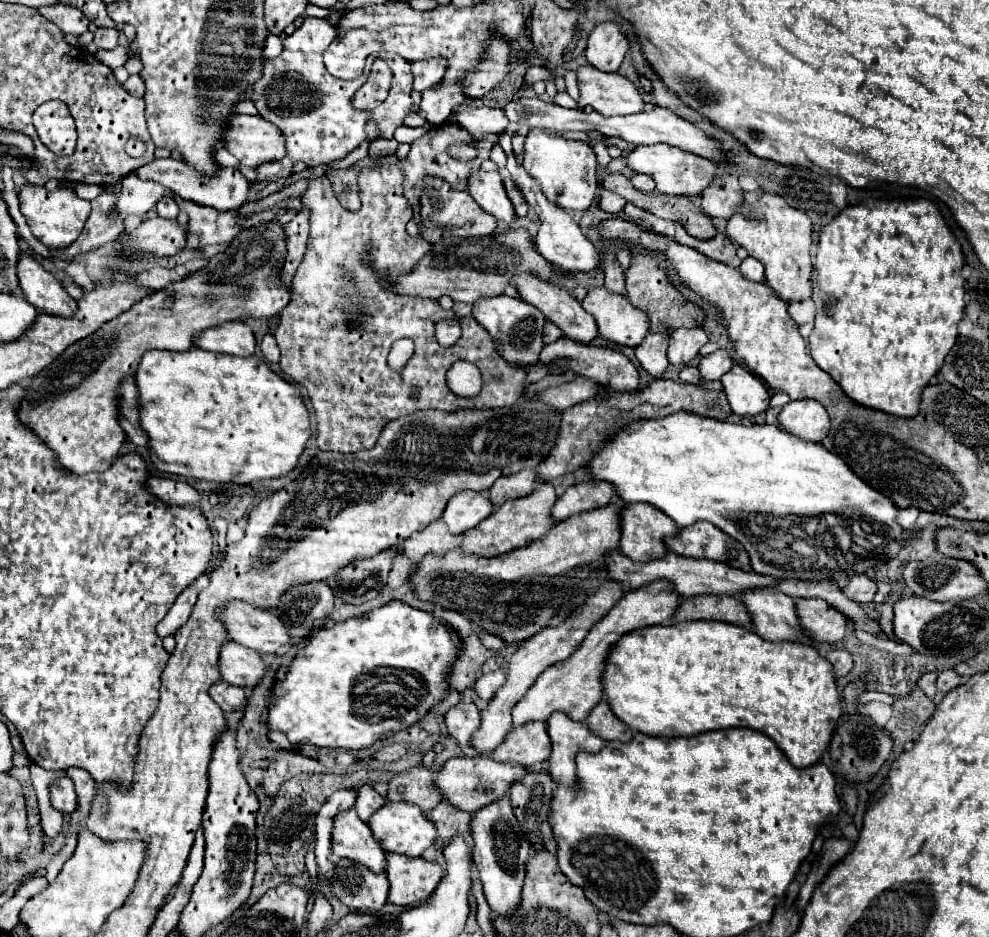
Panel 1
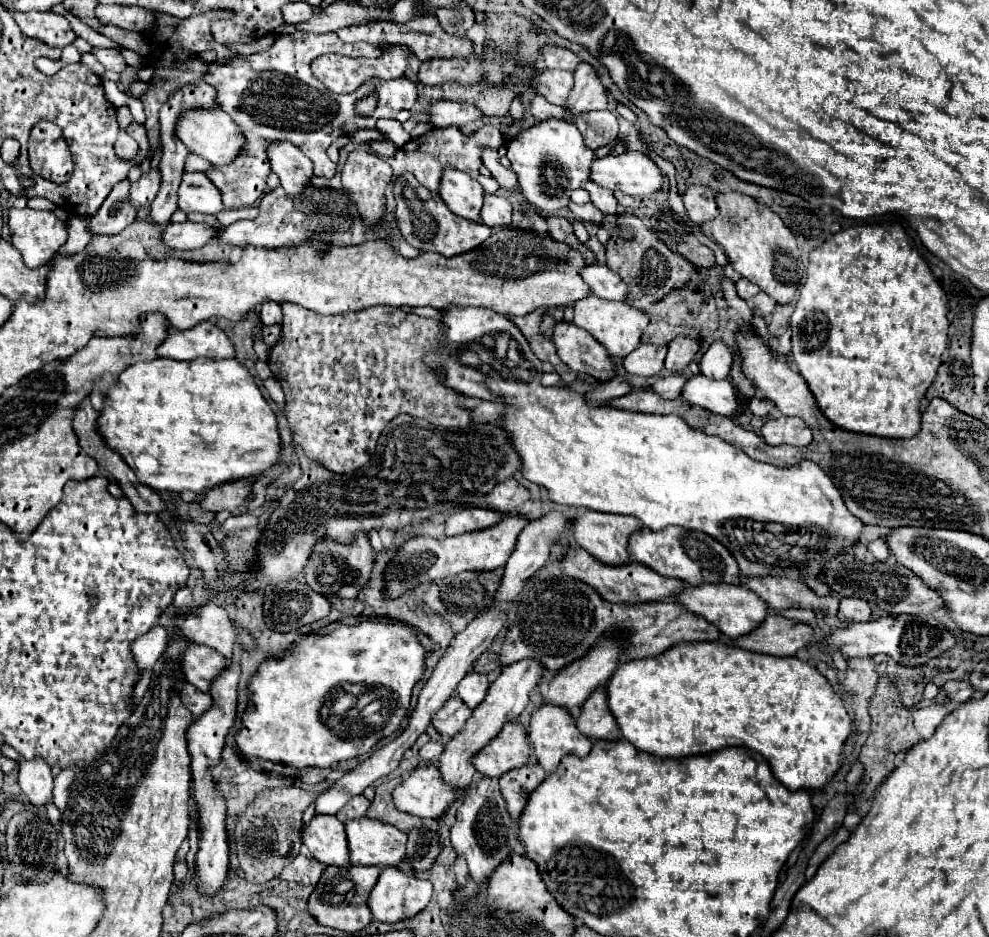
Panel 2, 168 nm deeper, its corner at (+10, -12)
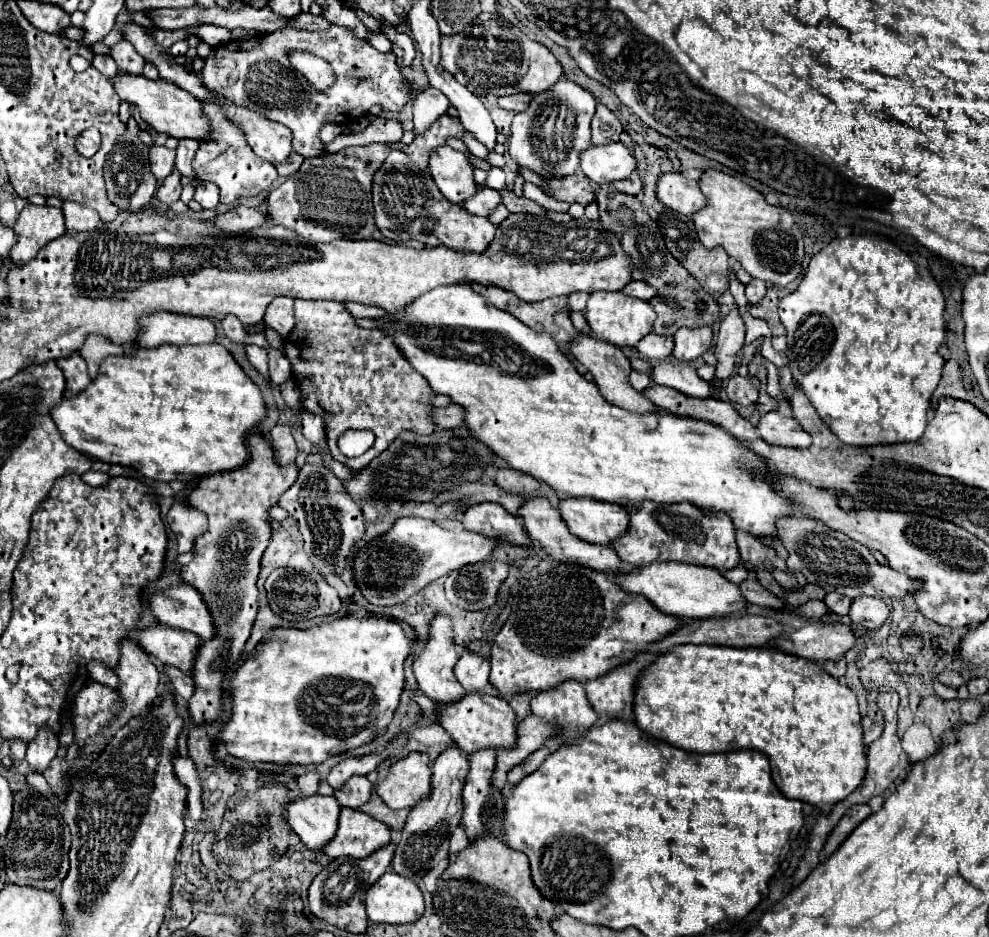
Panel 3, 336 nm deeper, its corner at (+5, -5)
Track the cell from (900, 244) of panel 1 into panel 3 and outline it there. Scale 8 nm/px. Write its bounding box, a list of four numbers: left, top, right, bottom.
[778,235,946,445]

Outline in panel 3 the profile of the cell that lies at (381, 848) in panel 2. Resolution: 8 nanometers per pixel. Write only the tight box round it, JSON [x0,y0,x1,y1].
[324,807,392,859]

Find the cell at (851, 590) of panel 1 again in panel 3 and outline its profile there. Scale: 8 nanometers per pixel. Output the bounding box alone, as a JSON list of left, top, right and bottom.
[848,597,890,631]

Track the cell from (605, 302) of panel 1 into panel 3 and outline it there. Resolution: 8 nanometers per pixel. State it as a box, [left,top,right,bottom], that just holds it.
[586,291,656,347]

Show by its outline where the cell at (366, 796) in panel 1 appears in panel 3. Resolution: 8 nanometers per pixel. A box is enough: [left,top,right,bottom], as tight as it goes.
[334,777,374,809]

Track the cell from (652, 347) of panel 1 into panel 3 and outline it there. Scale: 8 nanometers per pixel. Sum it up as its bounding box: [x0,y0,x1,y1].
[636,333,674,361]

